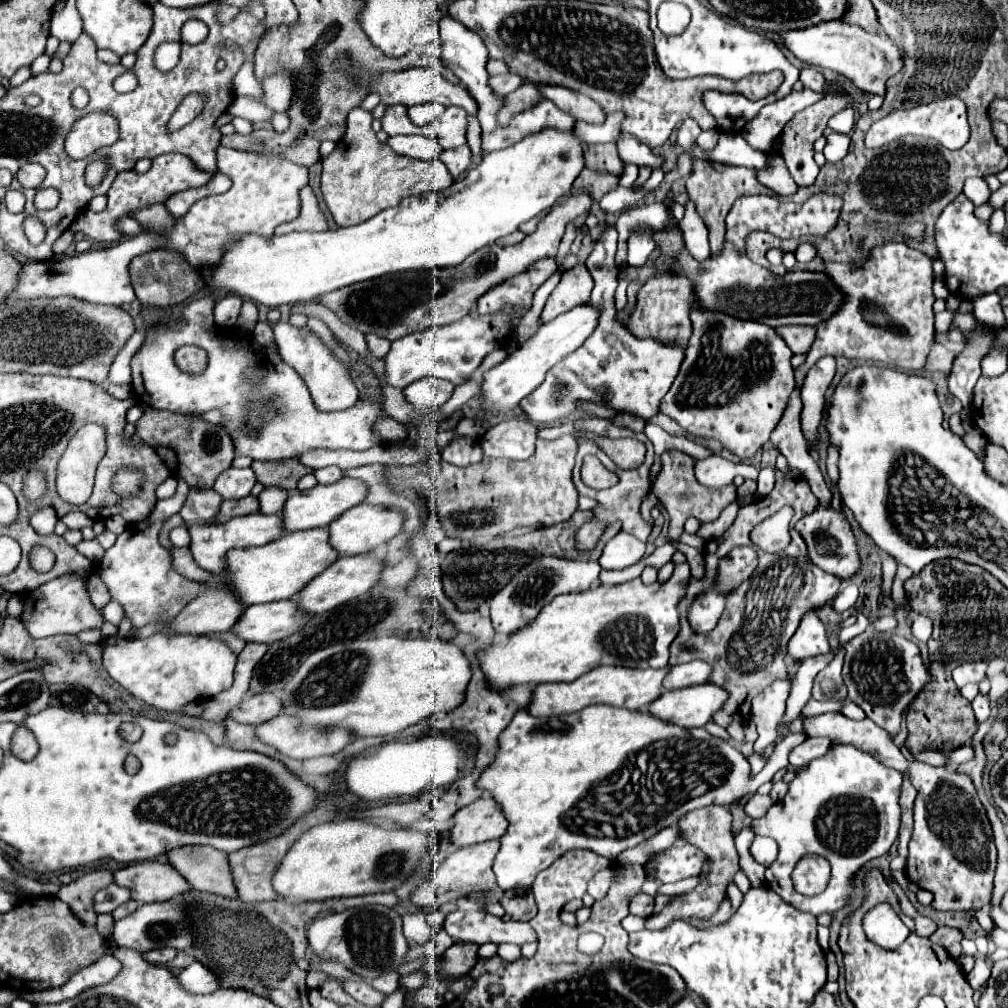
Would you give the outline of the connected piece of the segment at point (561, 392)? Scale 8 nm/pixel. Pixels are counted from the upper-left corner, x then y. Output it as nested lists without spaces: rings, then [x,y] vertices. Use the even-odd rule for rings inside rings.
[[[606,225],[600,239],[594,241],[594,249],[586,259],[586,267],[594,277],[590,303],[600,313],[594,333],[588,337],[588,341],[584,341],[582,347],[554,365],[534,393],[520,401],[522,411],[534,423],[550,423],[572,415],[574,411],[582,409],[582,403],[604,405],[614,413],[630,413],[648,421],[658,415],[660,403],[680,369],[680,363],[684,359],[684,351],[680,347],[660,345],[652,339],[638,339],[630,333],[626,323],[618,321],[614,307],[614,291],[618,285],[618,267],[614,263],[616,241],[616,227]],[[566,391],[570,395],[566,395]]]

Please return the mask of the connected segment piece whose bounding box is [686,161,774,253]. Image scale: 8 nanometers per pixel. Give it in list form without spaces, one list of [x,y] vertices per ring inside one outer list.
[[[694,161],[692,175],[686,181],[686,189],[688,189],[690,199],[696,203],[698,215],[702,217],[702,221],[708,227],[712,253],[718,253],[722,249],[724,231],[726,231],[724,217],[738,197],[744,197],[744,195],[774,195],[768,187],[764,187],[756,179],[754,171],[750,171],[746,167],[732,167],[732,165],[724,165],[724,163],[712,163],[712,161]]]

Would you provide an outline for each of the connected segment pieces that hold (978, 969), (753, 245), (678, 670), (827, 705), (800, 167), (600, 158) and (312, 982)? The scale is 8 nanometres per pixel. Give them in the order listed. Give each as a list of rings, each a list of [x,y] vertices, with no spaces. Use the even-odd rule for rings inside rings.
[[[976,955],[976,957],[978,957],[978,959],[976,959],[974,969],[966,975],[966,979],[968,979],[968,983],[970,983],[970,987],[972,987],[974,991],[980,989],[980,987],[984,987],[986,981],[988,981],[988,977],[990,977],[990,967],[986,965],[984,957],[980,957],[980,955]]]
[[[752,233],[748,237],[748,258],[754,263],[770,269],[772,273],[776,273],[776,276],[783,276],[787,273],[787,269],[777,268],[768,263],[766,251],[772,247],[782,247],[782,249],[794,251],[794,247],[806,239],[808,237],[804,237],[804,239],[778,239],[778,237],[772,237],[770,233]]]
[[[690,661],[690,663],[670,667],[662,685],[668,691],[678,687],[690,687],[696,683],[706,683],[708,675],[710,675],[710,665],[706,665],[704,661]]]
[[[810,699],[806,703],[806,707],[802,709],[802,717],[812,717],[812,715],[826,712],[840,712],[842,705],[844,705],[844,701],[836,703],[836,701],[814,701],[814,699]]]
[[[828,93],[824,99],[820,99],[820,101],[814,103],[812,107],[806,107],[804,111],[796,113],[796,115],[788,121],[788,125],[784,127],[784,131],[782,131],[782,135],[780,135],[780,139],[782,139],[782,157],[784,157],[786,167],[788,167],[792,179],[796,181],[798,187],[810,187],[810,185],[814,185],[814,181],[816,181],[820,169],[818,169],[818,165],[816,165],[816,161],[814,161],[812,145],[814,145],[814,141],[816,141],[818,137],[822,137],[828,119],[830,119],[834,113],[838,113],[840,109],[844,109],[846,103],[848,103],[846,97]]]
[[[592,143],[584,145],[584,163],[590,169],[608,171],[613,175],[620,175],[623,169],[623,161],[618,157],[616,143]]]
[[[308,971],[308,979],[306,979],[306,985],[310,987],[310,989],[318,989],[324,981],[328,981],[328,979],[332,979],[330,975],[326,975],[326,973],[322,973],[322,971]]]

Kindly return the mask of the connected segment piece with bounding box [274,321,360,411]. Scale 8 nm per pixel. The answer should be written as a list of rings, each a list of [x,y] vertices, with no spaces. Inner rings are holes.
[[[278,321],[274,325],[274,335],[276,335],[276,343],[278,343],[282,361],[290,365],[304,379],[318,411],[350,409],[358,403],[360,395],[358,395],[356,385],[350,379],[350,373],[332,357],[332,353],[328,353],[328,347],[308,327],[296,329],[286,321]]]

